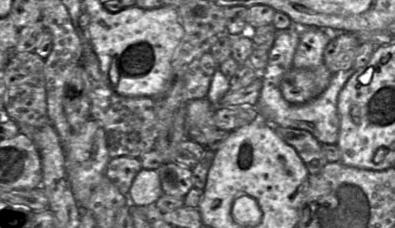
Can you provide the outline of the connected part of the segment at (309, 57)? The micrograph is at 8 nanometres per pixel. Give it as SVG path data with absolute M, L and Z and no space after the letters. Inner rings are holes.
M302 28L300 29L299 33L299 42L295 51L294 59L293 59L293 67L295 68L307 68L315 74L315 88L314 88L314 98L316 98L319 94L321 94L325 88L328 86L332 73L329 71L329 69L326 67L324 63L324 50L327 44L340 32L346 32L346 31L339 31L334 30L332 28Z

